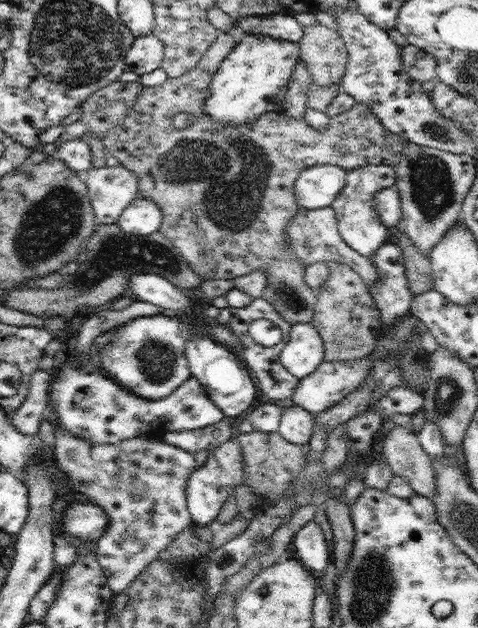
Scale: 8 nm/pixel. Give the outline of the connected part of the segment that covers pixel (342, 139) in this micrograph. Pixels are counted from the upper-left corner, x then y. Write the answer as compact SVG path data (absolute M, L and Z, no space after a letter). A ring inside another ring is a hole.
M219 33L213 45L209 46L206 54L201 58L201 61L197 63L191 70L188 70L182 77L171 78L168 77L165 82L158 84L157 86L147 86L141 89L138 94L137 100L133 103L131 112L127 114L127 118L123 120L123 124L117 128L108 130L102 141L104 142L106 152L116 156L120 164L125 168L132 170L138 176L139 183L139 196L148 198L159 205L162 209L162 226L161 231L165 235L165 238L176 246L179 254L189 264L189 266L205 280L211 279L237 279L240 276L249 274L253 270L266 270L267 286L265 287L264 298L267 302L273 305L273 308L291 324L297 323L311 323L314 315L314 310L317 304L318 291L311 288L305 282L306 266L301 264L299 260L295 260L295 254L293 254L292 246L288 241L288 224L292 221L292 218L299 212L300 206L297 204L294 184L297 177L301 174L302 170L315 166L316 164L335 164L345 168L347 170L356 169L365 165L393 165L398 163L402 150L408 141L406 138L399 136L393 132L385 130L383 124L379 122L379 119L373 115L373 111L369 109L369 106L357 103L351 110L337 114L330 118L329 128L318 131L307 122L304 118L291 118L291 116L285 116L285 112L282 110L265 113L253 121L247 121L243 125L225 125L213 121L209 115L205 115L205 99L209 96L209 85L211 84L213 74L217 72L217 69L221 66L221 63L225 61L225 58L229 57L229 54L233 51L236 44L236 39L231 33ZM177 114L189 114L189 118L193 118L193 124L191 126L185 126L185 130L181 130L181 126L174 126L174 122L177 122Z

